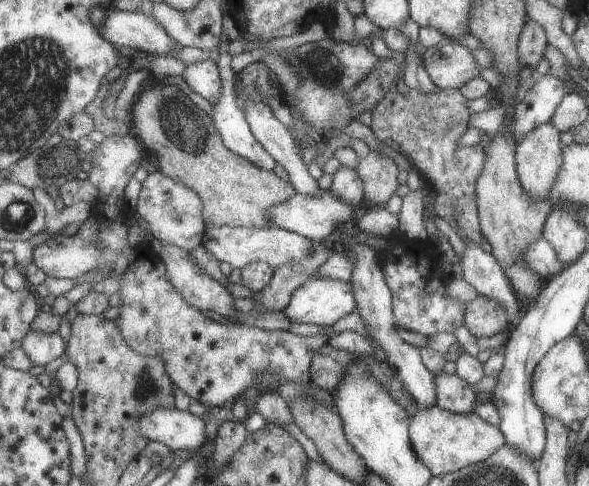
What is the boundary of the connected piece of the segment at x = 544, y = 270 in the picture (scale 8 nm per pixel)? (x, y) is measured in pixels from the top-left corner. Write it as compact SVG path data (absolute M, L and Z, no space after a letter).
M541 238L523 250L523 260L544 280L557 276L565 267L563 262L557 260L557 252L553 250L553 246Z

